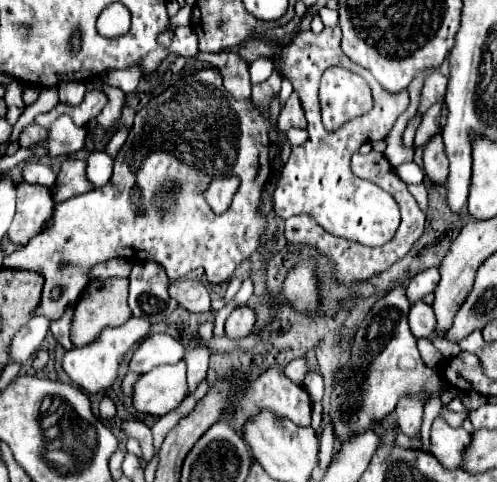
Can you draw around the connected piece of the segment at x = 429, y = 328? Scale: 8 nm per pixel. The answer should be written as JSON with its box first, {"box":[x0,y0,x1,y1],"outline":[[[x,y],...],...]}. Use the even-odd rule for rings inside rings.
{"box":[408,301,436,337],"outline":[[[416,301],[410,309],[408,319],[410,319],[410,329],[416,337],[432,335],[434,325],[436,325],[436,317],[434,317],[434,311],[430,305],[426,305],[424,301]]]}

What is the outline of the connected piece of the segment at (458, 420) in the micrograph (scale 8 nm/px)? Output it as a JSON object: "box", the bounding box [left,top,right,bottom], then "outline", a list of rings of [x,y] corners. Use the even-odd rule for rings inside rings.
{"box":[440,407,466,427],"outline":[[[446,407],[442,409],[440,415],[442,415],[444,421],[446,421],[448,425],[452,425],[452,427],[462,427],[462,421],[466,419],[466,413],[454,413],[454,411],[448,411]]]}

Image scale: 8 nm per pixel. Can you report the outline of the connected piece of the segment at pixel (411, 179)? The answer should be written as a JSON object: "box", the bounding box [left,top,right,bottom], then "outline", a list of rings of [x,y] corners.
{"box":[396,161,424,185],"outline":[[[412,161],[412,163],[402,163],[400,167],[396,167],[396,171],[398,171],[398,177],[404,181],[404,183],[414,183],[414,185],[418,185],[418,183],[422,183],[422,179],[424,179],[424,171]]]}

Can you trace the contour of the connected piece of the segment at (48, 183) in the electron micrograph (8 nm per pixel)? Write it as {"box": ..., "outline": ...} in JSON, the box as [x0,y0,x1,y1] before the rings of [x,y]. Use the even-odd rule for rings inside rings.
{"box":[22,161,56,187],"outline":[[[32,161],[24,163],[22,177],[28,183],[40,183],[44,187],[52,187],[52,183],[56,181],[56,173],[50,167],[46,167],[42,163],[32,163]]]}

